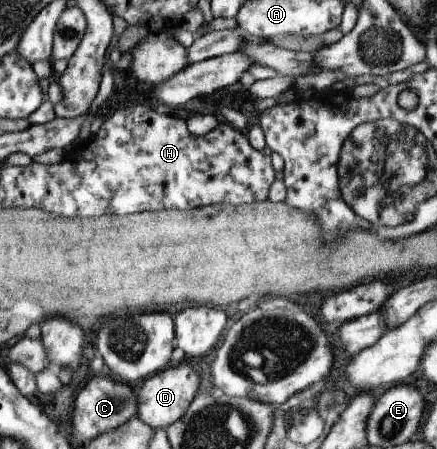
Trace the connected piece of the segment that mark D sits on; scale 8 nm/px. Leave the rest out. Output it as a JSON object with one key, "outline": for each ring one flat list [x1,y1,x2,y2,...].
{"outline":[[184,358,178,365,170,365,149,376,136,387,137,409,136,415,151,429,165,429,170,423,177,421,188,408,189,402,195,397,199,385,199,377,191,369,195,362]]}

